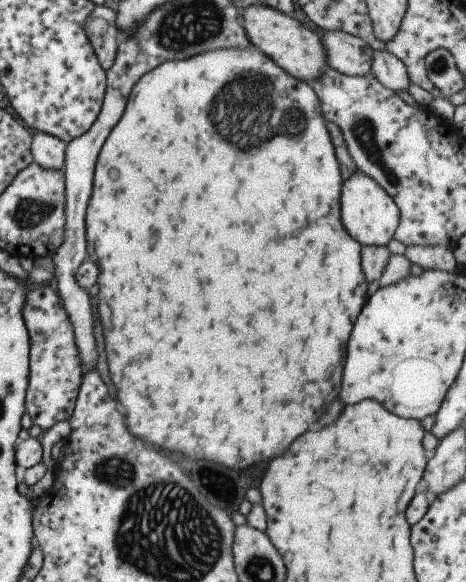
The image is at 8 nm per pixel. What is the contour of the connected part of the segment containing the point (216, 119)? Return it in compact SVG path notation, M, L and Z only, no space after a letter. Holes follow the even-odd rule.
M252 45L244 49L205 51L182 61L164 61L140 76L132 86L118 125L114 125L96 157L92 191L84 213L86 251L89 259L94 259L98 265L98 313L104 313L102 323L104 329L108 329L104 331L106 345L114 349L112 345L122 341L118 337L128 333L126 323L130 323L132 313L144 317L140 321L148 323L146 327L152 327L154 337L158 339L158 367L140 369L124 367L122 363L116 367L116 361L112 361L110 367L112 383L118 389L130 389L130 393L118 391L116 397L126 412L124 425L132 437L140 437L168 451L180 451L186 457L194 455L194 459L208 459L230 469L242 469L282 453L290 441L304 433L318 419L322 409L338 397L346 339L367 298L368 283L359 262L361 245L348 237L338 223L342 177L336 157L324 157L324 151L328 151L326 131L316 94L308 83L288 75L275 61ZM288 115L290 125L280 125ZM316 131L322 133L318 141Z

